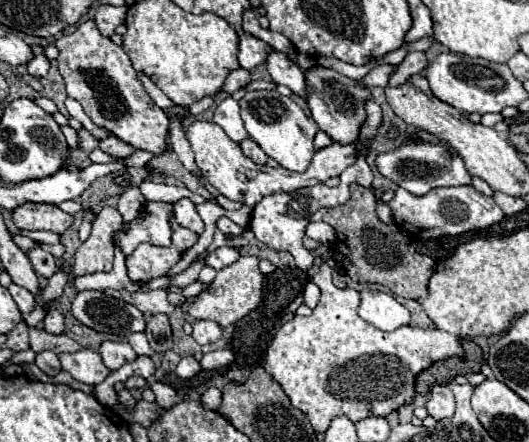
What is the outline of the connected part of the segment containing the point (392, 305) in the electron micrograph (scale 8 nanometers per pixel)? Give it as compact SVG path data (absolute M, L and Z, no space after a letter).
M376 289L360 291L358 315L364 321L378 327L380 331L394 331L410 323L410 311L402 303L398 303L392 295Z

